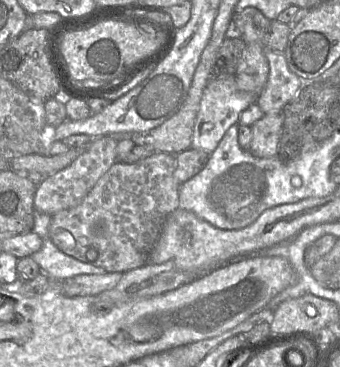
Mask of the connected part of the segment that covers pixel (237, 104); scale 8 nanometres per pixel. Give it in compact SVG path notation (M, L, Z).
M235 78L211 80L203 91L199 109L195 119L192 148L212 154L227 130L239 122L242 112L257 102L259 95L238 89Z

